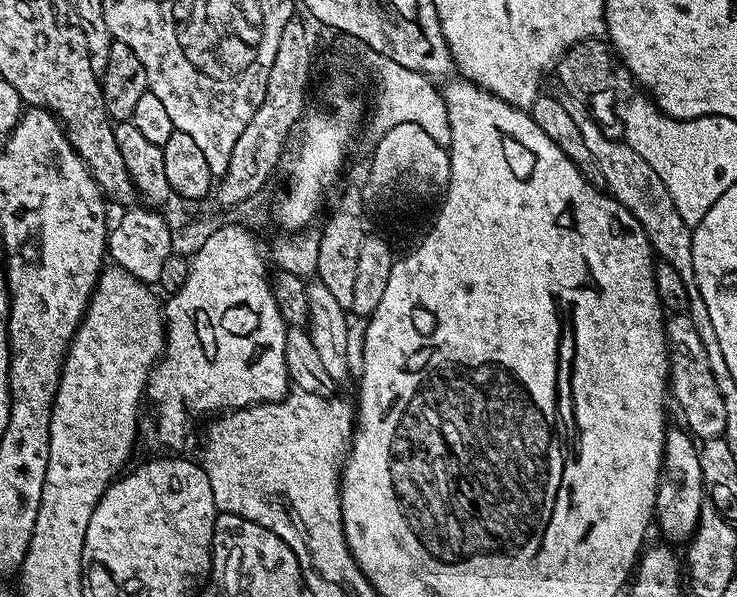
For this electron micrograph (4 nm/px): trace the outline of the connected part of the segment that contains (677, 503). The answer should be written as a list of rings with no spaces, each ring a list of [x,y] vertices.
[[[683,427],[669,431],[664,438],[664,461],[660,467],[660,477],[656,487],[656,507],[654,520],[672,540],[687,541],[699,522],[699,510],[706,499],[702,482],[700,449],[697,441]]]

